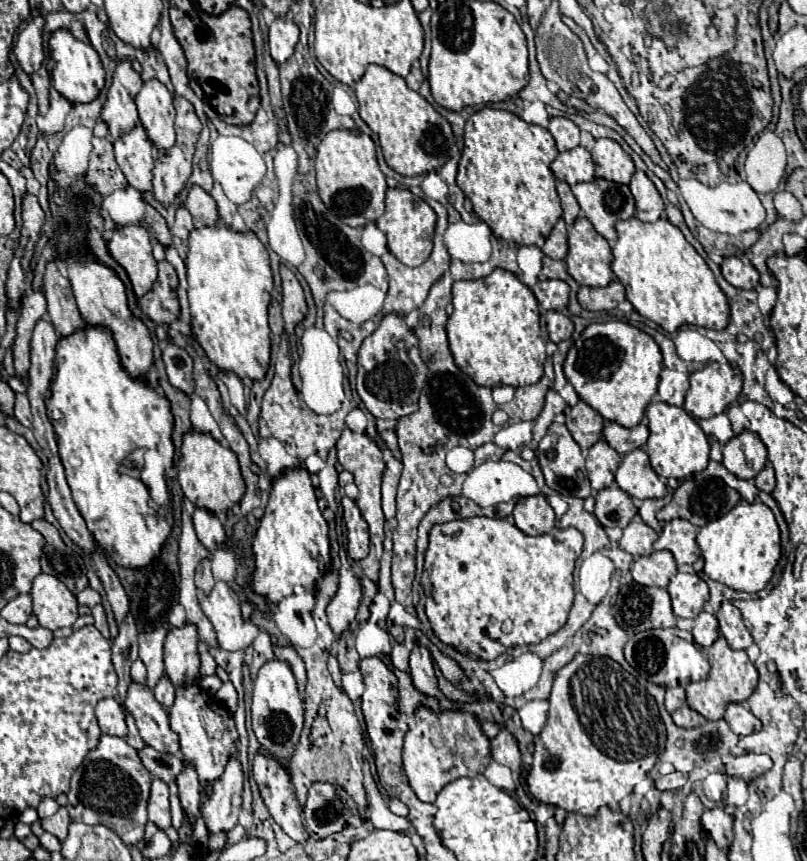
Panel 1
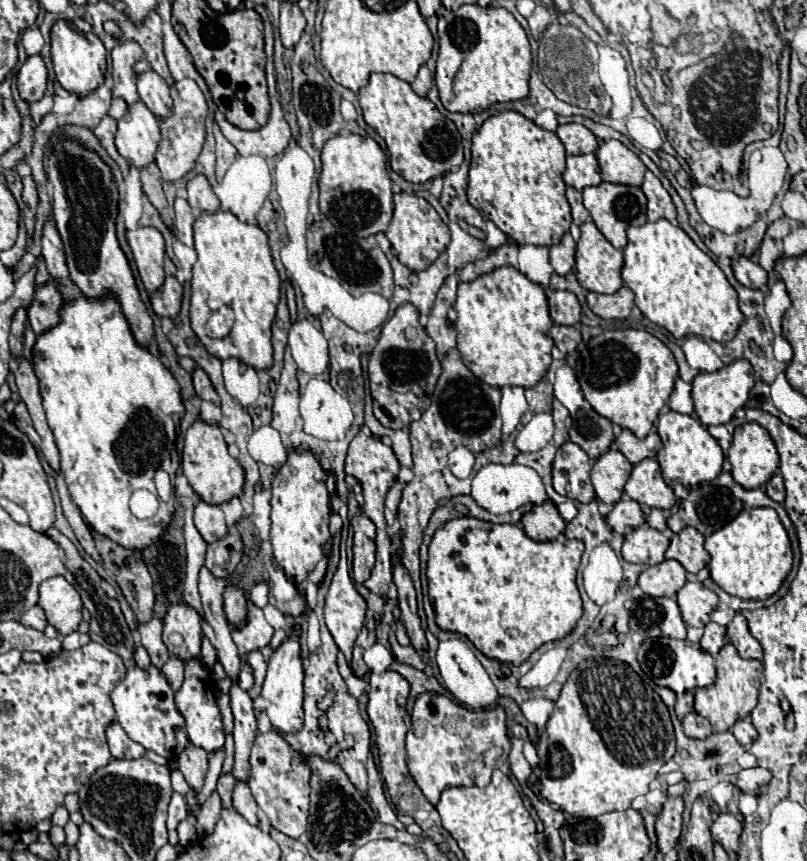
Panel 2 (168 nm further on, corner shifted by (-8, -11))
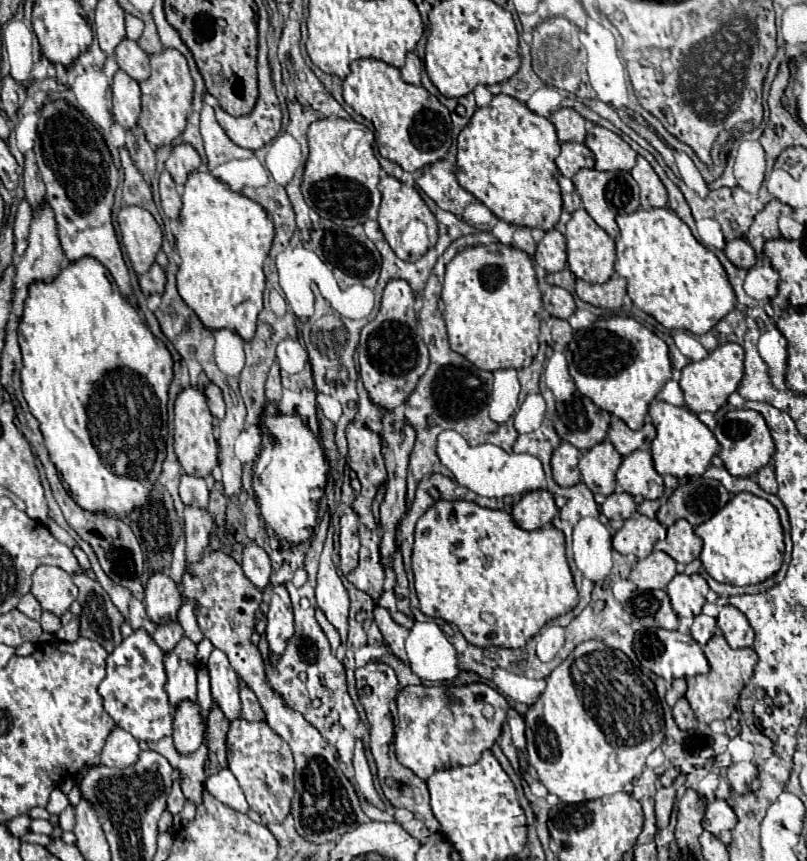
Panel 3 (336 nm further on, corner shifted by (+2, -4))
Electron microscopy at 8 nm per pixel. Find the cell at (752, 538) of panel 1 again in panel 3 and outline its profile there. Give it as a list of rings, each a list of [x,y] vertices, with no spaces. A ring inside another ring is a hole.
[[[752,493],[734,495],[710,521],[698,525],[694,533],[704,541],[700,561],[718,583],[754,585],[770,579],[782,565],[784,533],[778,511]]]

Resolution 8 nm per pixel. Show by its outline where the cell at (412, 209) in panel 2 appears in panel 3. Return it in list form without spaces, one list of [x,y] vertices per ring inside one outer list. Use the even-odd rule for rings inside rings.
[[[384,175],[384,177],[380,179],[380,193],[382,193],[382,203],[380,203],[380,213],[378,213],[378,225],[380,225],[380,231],[384,233],[384,239],[388,241],[388,245],[392,247],[392,251],[394,251],[400,259],[412,261],[412,255],[402,247],[402,233],[404,233],[406,225],[408,225],[410,221],[414,221],[414,219],[422,221],[422,223],[428,227],[430,243],[432,243],[432,247],[436,245],[436,239],[438,239],[436,217],[432,215],[432,211],[428,209],[428,205],[424,203],[424,199],[420,197],[420,193],[418,193],[414,187],[408,187],[408,185],[404,185],[402,181]]]

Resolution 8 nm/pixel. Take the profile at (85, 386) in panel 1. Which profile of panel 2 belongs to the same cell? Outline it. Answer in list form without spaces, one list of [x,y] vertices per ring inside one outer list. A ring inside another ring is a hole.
[[[80,294],[74,300],[64,302],[58,314],[60,322],[38,336],[32,350],[32,366],[40,382],[48,426],[60,450],[62,474],[74,504],[96,532],[120,546],[142,550],[160,538],[164,524],[158,518],[138,520],[130,512],[128,500],[138,488],[148,488],[156,494],[152,480],[156,466],[162,466],[169,471],[170,478],[174,478],[174,472],[181,464],[176,452],[176,430],[184,416],[180,386],[162,360],[136,342],[116,296],[88,298]]]

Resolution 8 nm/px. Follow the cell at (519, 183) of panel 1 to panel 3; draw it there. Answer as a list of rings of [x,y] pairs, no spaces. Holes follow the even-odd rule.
[[[496,95],[492,105],[476,109],[470,123],[458,135],[458,183],[484,203],[498,219],[528,229],[550,231],[560,221],[562,197],[558,187],[560,171],[554,159],[560,153],[560,141],[554,125],[546,117],[538,117],[524,103],[508,95]]]

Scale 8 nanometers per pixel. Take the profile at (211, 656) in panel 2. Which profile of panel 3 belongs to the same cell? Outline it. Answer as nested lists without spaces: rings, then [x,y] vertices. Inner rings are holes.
[[[182,605],[182,609],[178,611],[178,621],[184,629],[184,635],[194,641],[194,643],[200,643],[204,639],[200,627],[198,627],[198,621],[196,621],[196,615],[194,615],[194,607],[192,605]]]

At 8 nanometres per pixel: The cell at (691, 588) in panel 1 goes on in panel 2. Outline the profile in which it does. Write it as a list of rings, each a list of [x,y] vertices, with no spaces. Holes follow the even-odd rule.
[[[686,582],[677,593],[677,603],[686,626],[704,628],[718,606],[718,596],[702,582]]]

